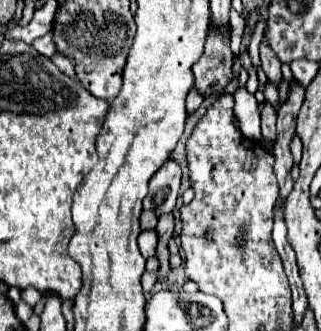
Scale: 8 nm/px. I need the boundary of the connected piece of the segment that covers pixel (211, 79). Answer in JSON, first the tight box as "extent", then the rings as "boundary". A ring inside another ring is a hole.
{"extent":[193,28,231,94],"boundary":[[[213,28],[207,34],[205,52],[193,66],[195,88],[203,94],[219,94],[231,82],[231,48],[229,38],[217,34]]]}

